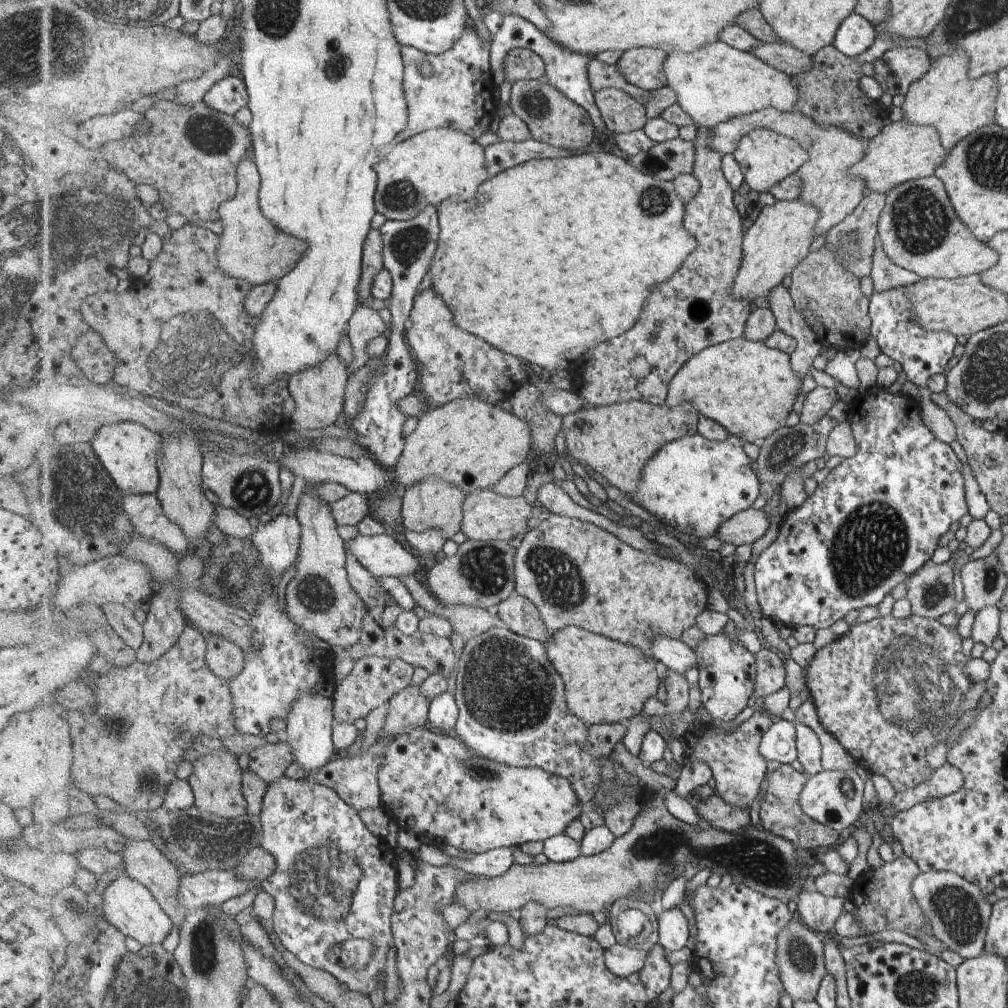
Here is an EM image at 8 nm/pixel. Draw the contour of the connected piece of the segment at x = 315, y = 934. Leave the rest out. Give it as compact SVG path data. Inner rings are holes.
M283 775L279 780L277 780L277 784L273 787L269 787L268 791L266 792L264 803L262 804L262 813L260 814L261 820L262 820L262 829L263 829L263 840L261 846L263 848L266 848L275 858L276 858L276 870L271 874L271 876L268 879L265 879L262 881L261 888L265 889L276 902L275 912L274 912L274 918L271 920L271 924L273 924L273 928L275 929L275 932L279 935L279 938L281 939L281 942L293 953L295 956L298 956L305 964L314 966L318 969L325 969L327 972L330 972L333 976L336 976L341 982L344 982L352 991L360 991L363 992L363 994L371 994L375 988L377 988L377 984L379 984L379 974L383 972L384 976L384 970L387 968L387 952L389 952L389 948L391 946L395 946L394 944L394 934L392 933L392 924L391 924L391 918L393 918L393 908L396 900L397 893L399 890L399 872L397 871L397 862L399 859L399 856L395 854L395 849L391 844L388 842L388 840L385 838L378 837L376 834L373 834L373 831L364 823L364 820L360 817L360 811L358 811L355 807L350 805L348 801L343 800L340 796L336 795L337 792L333 791L333 788L328 788L327 786L323 786L321 784L318 784L317 782L314 782L313 779L310 777L304 778L304 779L296 779L295 778L289 778L289 776ZM353 938L364 938L367 940L371 940L374 945L374 951L372 952L372 956L369 960L369 962L366 964L366 966L363 969L353 969L351 967L342 967L341 965L338 965L336 962L331 962L329 960L329 952L333 950L333 946L337 946L337 944L343 944L343 942L347 942L347 940L353 940Z

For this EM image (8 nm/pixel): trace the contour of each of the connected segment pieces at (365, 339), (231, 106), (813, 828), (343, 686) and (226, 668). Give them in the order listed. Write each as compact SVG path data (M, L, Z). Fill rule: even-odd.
M362 305L357 308L347 328L347 335L355 359L348 366L349 376L354 375L366 366L368 357L365 350L367 350L367 344L371 340L376 340L389 327L389 324L383 322L383 318L381 318L381 314L377 310Z
M231 74L214 84L203 101L223 114L233 115L248 106L250 94L244 79Z
M776 765L771 768L768 778L768 787L761 802L759 816L761 826L777 836L793 842L804 854L812 854L815 848L837 847L843 835L834 828L811 818L801 806L800 796L809 780L803 772L798 772L790 765Z
M365 657L355 662L352 671L340 681L333 693L336 723L355 724L357 718L366 719L377 707L388 703L402 690L413 684L415 667L408 662L386 657Z
M211 635L208 648L208 665L224 681L229 682L244 671L246 654L238 644L224 636Z

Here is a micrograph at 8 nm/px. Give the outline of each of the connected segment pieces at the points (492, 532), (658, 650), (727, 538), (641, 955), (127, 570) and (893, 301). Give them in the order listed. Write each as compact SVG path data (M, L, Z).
M485 489L478 494L468 494L464 502L464 522L462 532L469 538L478 541L508 541L519 534L526 534L529 520L533 518L536 506L531 506L521 495L518 497L506 497L495 491Z
M657 635L652 640L652 654L663 669L684 673L695 664L699 669L700 658L696 649L669 635Z
M752 507L737 513L719 529L717 537L735 547L741 544L753 544L759 538L763 538L771 526L767 515L765 509L756 510Z
M618 943L607 949L605 956L608 967L620 977L639 972L647 962L647 951Z
M120 554L109 555L91 564L79 568L77 572L63 575L60 580L60 587L56 594L55 606L57 608L69 608L75 602L95 602L95 606L101 604L127 604L133 602L139 605L140 602L148 601L155 593L153 575L149 567L142 561L125 558Z
M902 287L874 293L871 297L870 315L872 316L872 336L877 339L884 354L899 362L907 380L917 388L923 388L931 375L949 372L949 360L957 352L957 336L945 331L917 331L915 320L909 314L909 296Z

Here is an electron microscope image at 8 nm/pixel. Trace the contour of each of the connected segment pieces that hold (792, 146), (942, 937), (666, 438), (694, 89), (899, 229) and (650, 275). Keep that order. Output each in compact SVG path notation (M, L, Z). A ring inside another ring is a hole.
M761 127L743 136L733 154L743 169L746 184L758 193L769 192L770 188L779 184L784 178L797 173L810 157L797 139Z
M927 871L912 880L911 891L915 902L928 918L933 936L945 944L948 950L957 952L963 959L972 959L982 952L991 904L975 883L967 882L951 871Z
M643 399L617 402L604 407L583 408L580 411L564 416L563 434L565 436L566 452L570 460L576 460L589 470L601 474L601 481L621 490L627 497L640 486L643 470L647 462L664 446L674 440L698 432L700 409L692 402L670 407L669 405L654 405Z
M721 40L695 52L670 54L665 70L667 86L677 93L678 103L700 128L715 129L732 118L768 108L793 111L800 100L790 74L765 63L753 52L740 51Z
M934 174L905 181L886 193L885 210L878 224L887 258L922 279L954 279L979 275L999 258L996 249L981 242L956 215L944 183Z
M589 152L558 159L530 160L486 180L479 187L474 199L469 201L449 199L440 206L438 211L440 241L428 272L433 288L445 299L452 309L456 323L462 329L484 338L505 352L537 364L547 376L551 376L569 370L573 362L579 362L597 345L631 330L640 319L646 301L653 291L667 280L670 281L682 264L697 250L699 241L684 223L686 206L687 203L677 194L676 184L673 181L664 181L656 175L645 174L641 169L635 168L628 159L609 152ZM555 212L559 212L561 216L559 220L567 220L565 222L567 226L563 226L563 230L553 230L551 226L553 220L557 220L553 218Z

